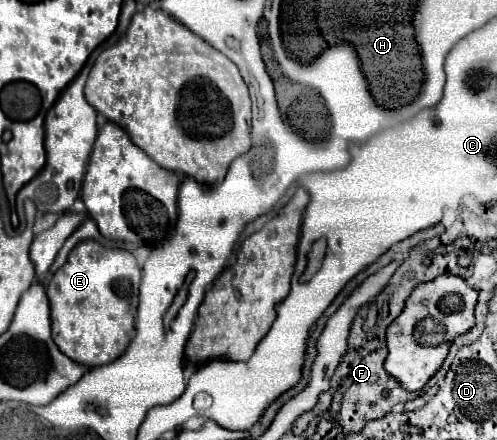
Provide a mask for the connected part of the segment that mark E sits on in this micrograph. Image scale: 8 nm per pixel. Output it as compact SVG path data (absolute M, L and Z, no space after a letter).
M96 240L76 244L66 264L46 286L50 300L52 338L58 348L86 366L104 366L116 360L130 342L138 306L138 286L142 272L128 250L106 248Z

